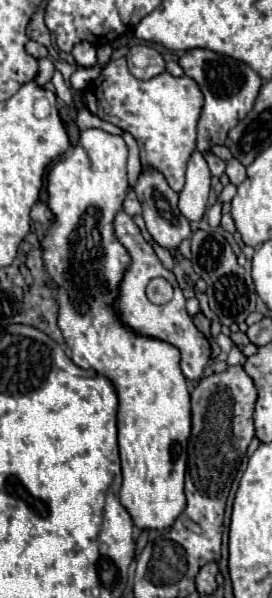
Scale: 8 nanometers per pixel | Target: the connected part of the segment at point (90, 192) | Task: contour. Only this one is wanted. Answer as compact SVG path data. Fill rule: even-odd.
M85 129L80 134L79 143L61 157L47 175L47 203L55 213L55 223L49 227L41 247L47 273L57 283L59 327L73 353L73 363L107 377L119 397L117 423L123 467L119 499L139 529L169 529L185 509L183 485L187 471L187 439L191 433L191 403L187 381L179 369L179 349L159 339L135 335L121 325L113 309L113 301L119 297L123 271L131 261L113 233L113 217L127 195L127 159L128 147L121 135L111 135L103 129Z

